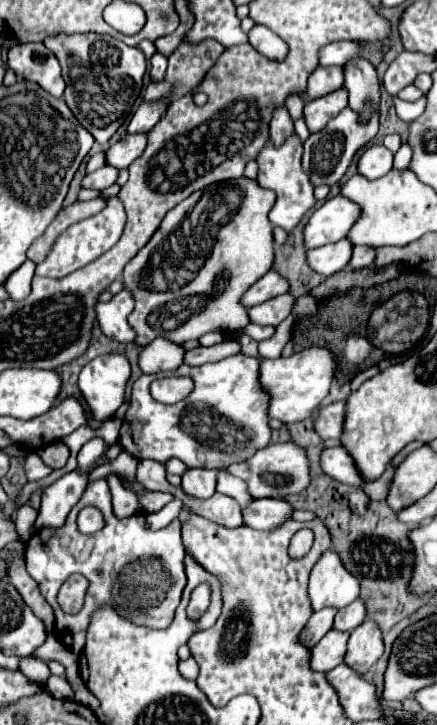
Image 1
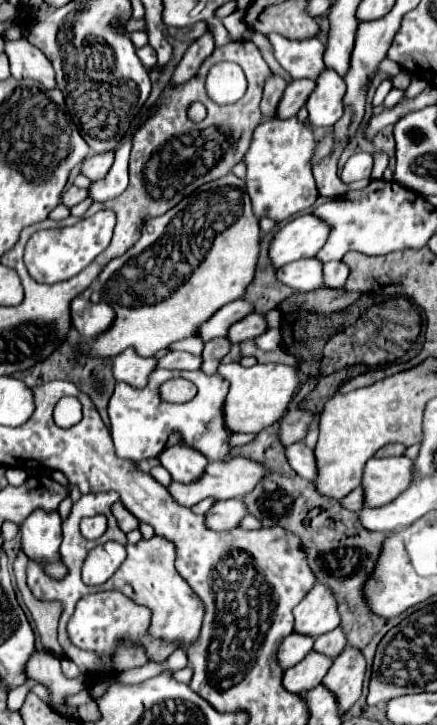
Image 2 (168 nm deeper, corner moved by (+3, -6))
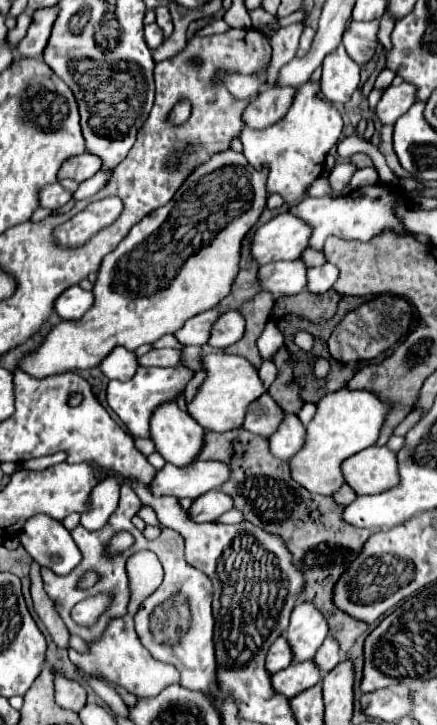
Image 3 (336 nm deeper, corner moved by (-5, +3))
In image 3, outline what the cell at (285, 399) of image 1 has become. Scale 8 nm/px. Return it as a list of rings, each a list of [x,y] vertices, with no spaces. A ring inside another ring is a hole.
[[[208,354],[202,358],[206,380],[200,384],[194,400],[188,404],[188,412],[192,418],[204,428],[212,432],[226,432],[240,428],[244,422],[244,412],[248,412],[248,404],[258,400],[266,388],[262,378],[258,376],[258,368],[240,356],[230,354]]]

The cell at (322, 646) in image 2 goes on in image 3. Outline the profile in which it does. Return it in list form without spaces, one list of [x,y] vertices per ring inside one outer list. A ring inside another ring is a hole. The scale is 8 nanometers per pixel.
[[[328,636],[324,644],[318,648],[314,662],[320,666],[322,672],[330,672],[340,662],[340,644],[336,644],[334,636]]]

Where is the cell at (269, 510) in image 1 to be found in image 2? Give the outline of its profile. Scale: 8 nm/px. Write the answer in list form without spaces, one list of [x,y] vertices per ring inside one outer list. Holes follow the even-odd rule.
[[[240,499],[216,501],[204,515],[204,525],[212,531],[228,531],[238,527],[242,517],[248,515],[244,503]]]

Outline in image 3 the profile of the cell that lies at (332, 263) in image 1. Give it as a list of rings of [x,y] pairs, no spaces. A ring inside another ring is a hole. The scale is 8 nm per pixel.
[[[302,260],[276,262],[260,266],[260,280],[266,292],[272,292],[276,298],[282,294],[298,294],[306,290],[308,284],[308,264]]]

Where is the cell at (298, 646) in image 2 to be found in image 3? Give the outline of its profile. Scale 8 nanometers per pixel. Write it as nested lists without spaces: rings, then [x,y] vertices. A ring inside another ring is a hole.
[[[280,636],[270,652],[268,652],[268,658],[266,658],[266,670],[268,672],[278,672],[278,670],[284,670],[292,664],[292,648],[288,648],[288,640],[284,640],[284,636]]]

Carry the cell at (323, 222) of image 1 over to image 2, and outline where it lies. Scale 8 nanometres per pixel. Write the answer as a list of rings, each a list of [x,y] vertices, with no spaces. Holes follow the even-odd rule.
[[[310,213],[300,215],[272,235],[268,257],[274,267],[284,267],[286,263],[314,257],[326,237],[328,225],[324,225],[324,221],[312,217]]]

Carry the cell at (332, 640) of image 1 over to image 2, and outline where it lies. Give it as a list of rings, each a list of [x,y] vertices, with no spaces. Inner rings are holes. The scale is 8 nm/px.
[[[310,651],[298,665],[288,669],[282,677],[284,689],[288,689],[294,695],[302,695],[322,683],[322,677],[332,667],[332,661],[328,661],[322,653]]]

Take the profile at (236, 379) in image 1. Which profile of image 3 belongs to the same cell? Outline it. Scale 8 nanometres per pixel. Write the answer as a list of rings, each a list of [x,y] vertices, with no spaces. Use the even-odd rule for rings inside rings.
[[[178,364],[172,368],[138,368],[136,376],[120,382],[120,380],[110,380],[108,384],[108,404],[110,408],[118,414],[118,418],[124,422],[124,426],[128,428],[128,434],[132,438],[148,438],[150,440],[150,418],[152,412],[166,402],[176,402],[178,396],[184,392],[186,384],[194,378],[194,370]]]

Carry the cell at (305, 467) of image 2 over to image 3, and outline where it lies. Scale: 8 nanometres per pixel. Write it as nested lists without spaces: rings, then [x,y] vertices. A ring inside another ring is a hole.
[[[286,414],[284,422],[270,436],[270,452],[280,460],[290,460],[304,446],[304,424],[296,414]]]

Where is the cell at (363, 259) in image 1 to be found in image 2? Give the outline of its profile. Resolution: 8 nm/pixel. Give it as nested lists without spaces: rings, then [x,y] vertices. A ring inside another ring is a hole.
[[[330,261],[324,265],[324,287],[328,289],[342,289],[344,281],[348,279],[348,267],[340,261]]]

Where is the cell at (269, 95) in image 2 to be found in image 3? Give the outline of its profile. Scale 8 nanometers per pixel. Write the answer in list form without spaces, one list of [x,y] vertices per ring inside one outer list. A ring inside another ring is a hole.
[[[292,24],[286,28],[280,28],[272,38],[272,62],[268,66],[268,86],[276,86],[276,76],[280,72],[280,68],[284,64],[288,64],[294,56],[296,56],[296,48],[298,48],[298,38],[302,34],[304,24]]]

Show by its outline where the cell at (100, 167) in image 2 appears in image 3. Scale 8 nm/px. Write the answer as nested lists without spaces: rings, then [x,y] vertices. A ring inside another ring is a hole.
[[[84,152],[80,156],[72,156],[68,158],[62,168],[60,168],[60,180],[62,178],[72,178],[72,180],[78,180],[78,182],[84,182],[88,178],[92,178],[98,170],[102,168],[100,164],[100,158],[98,156],[92,156],[90,152]]]

